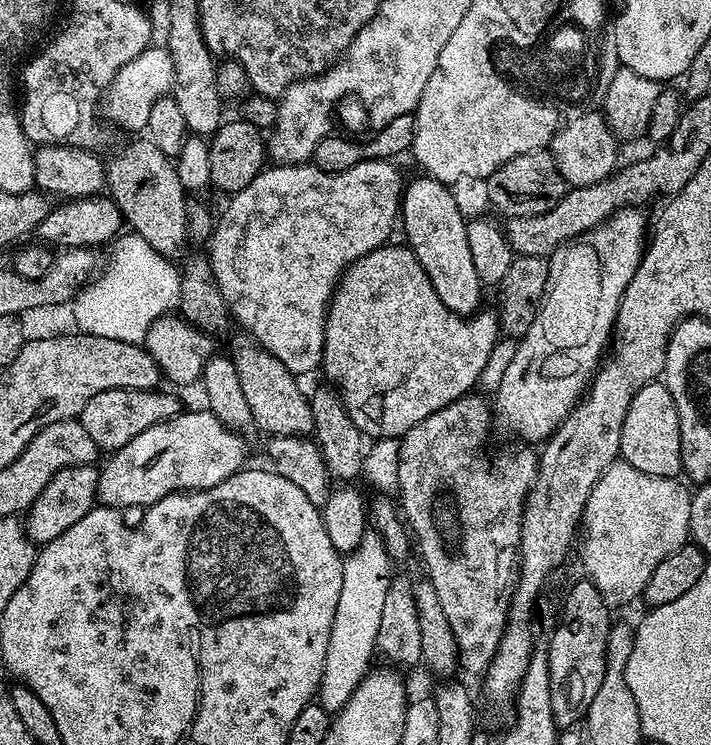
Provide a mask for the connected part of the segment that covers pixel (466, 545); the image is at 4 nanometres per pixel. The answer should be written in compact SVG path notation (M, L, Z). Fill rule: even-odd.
M469 394L463 396L462 398L458 398L454 402L450 402L450 406L446 406L439 412L435 412L434 414L430 414L430 418L422 418L422 422L418 422L418 426L414 426L409 432L403 436L403 438L399 441L399 451L400 457L398 458L398 503L402 509L402 515L410 525L411 535L414 537L415 543L418 545L418 552L420 548L420 556L424 559L424 568L426 571L427 579L431 580L432 585L434 586L434 590L438 590L438 598L442 602L442 611L445 612L447 620L450 621L450 630L454 630L454 638L456 639L456 645L458 646L458 650L460 651L460 662L459 667L461 669L464 668L468 672L477 672L477 674L483 674L488 671L488 667L490 666L490 662L494 658L494 654L498 650L498 646L502 642L502 634L506 630L506 626L508 625L508 611L510 610L510 606L512 605L512 595L516 593L516 581L520 578L520 535L522 534L522 518L524 517L524 504L528 500L528 493L532 491L532 487L534 486L534 482L536 481L536 472L540 469L540 461L538 459L537 449L532 449L535 447L532 446L520 446L524 448L512 448L509 452L500 452L497 456L488 457L486 453L484 453L484 447L488 444L488 431L491 430L492 424L494 428L494 412L490 407L489 401L488 404L483 400L485 397L483 395L476 396L477 394Z

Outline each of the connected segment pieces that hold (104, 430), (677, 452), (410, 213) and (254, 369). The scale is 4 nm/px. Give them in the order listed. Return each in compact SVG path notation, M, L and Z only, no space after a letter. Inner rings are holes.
M125 388L102 390L102 394L94 394L94 398L90 398L90 402L86 402L78 419L86 430L86 434L90 434L90 438L94 438L97 449L104 451L105 448L105 453L111 454L122 446L126 446L126 442L130 442L130 438L138 438L138 434L142 434L142 430L146 430L158 422L166 422L182 411L179 398L164 391L147 392L146 390L126 390Z
M664 383L647 384L638 390L638 394L634 394L634 402L630 402L630 410L626 410L626 422L622 422L620 456L630 466L634 466L634 470L642 470L642 474L658 478L676 478L681 475L684 463L678 406L674 406L674 398Z
M420 174L417 180L409 179L402 193L400 216L407 247L418 258L422 270L430 278L442 306L454 314L471 317L481 311L480 299L486 292L480 283L478 270L474 270L474 258L470 255L470 242L466 242L466 216L460 213L460 204L449 185Z
M239 334L232 340L230 359L238 370L238 382L242 382L242 394L246 394L246 402L250 406L253 425L274 436L303 436L313 435L314 414L312 401L300 389L301 381L293 376L274 354L267 352L261 344L248 334Z

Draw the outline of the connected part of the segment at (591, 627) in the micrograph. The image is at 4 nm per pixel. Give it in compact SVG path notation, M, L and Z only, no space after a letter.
M581 578L568 592L560 612L560 629L552 640L550 671L552 673L552 708L560 726L576 726L585 719L587 708L606 674L607 636L610 605L604 601L598 586Z

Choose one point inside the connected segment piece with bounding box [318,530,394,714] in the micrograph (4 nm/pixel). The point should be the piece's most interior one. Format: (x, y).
(367, 575)

